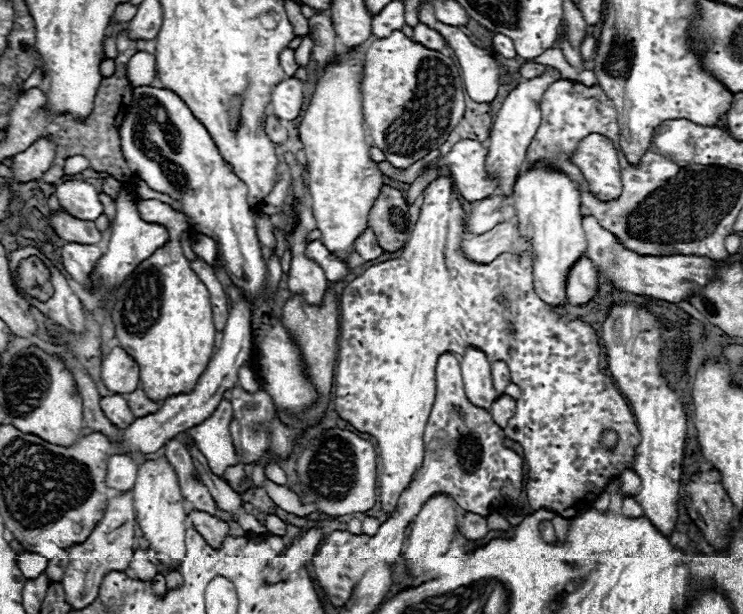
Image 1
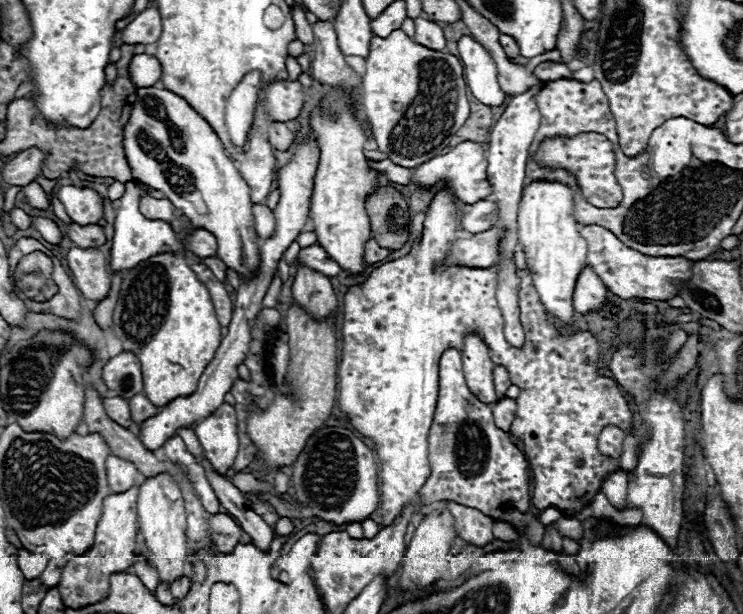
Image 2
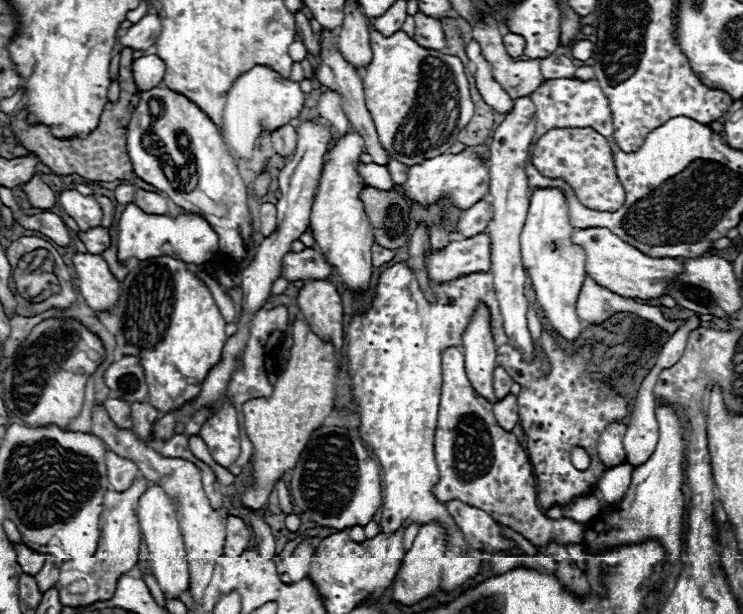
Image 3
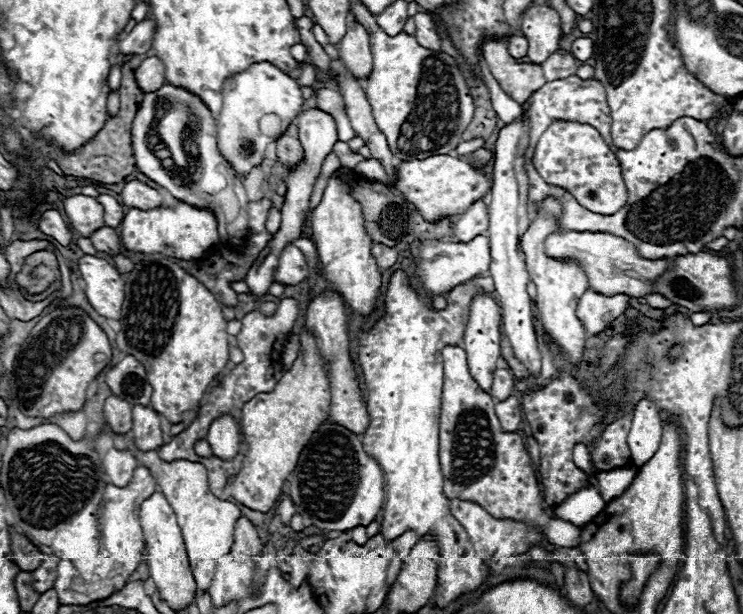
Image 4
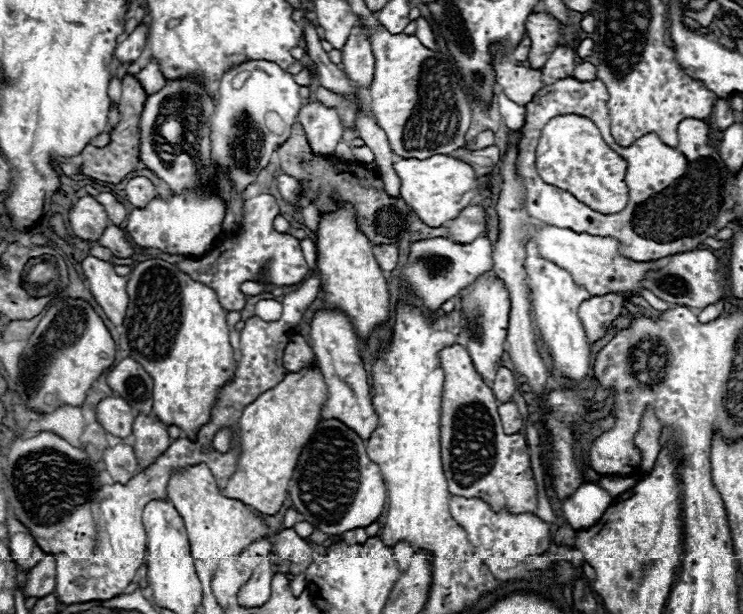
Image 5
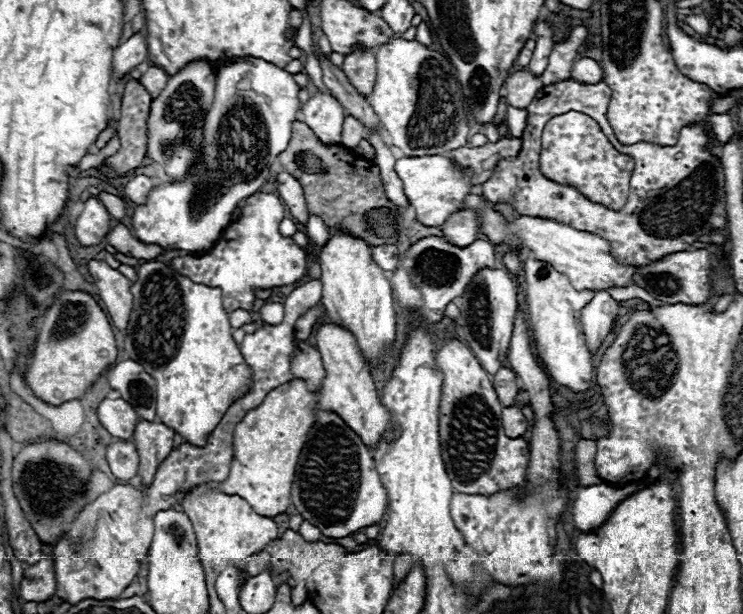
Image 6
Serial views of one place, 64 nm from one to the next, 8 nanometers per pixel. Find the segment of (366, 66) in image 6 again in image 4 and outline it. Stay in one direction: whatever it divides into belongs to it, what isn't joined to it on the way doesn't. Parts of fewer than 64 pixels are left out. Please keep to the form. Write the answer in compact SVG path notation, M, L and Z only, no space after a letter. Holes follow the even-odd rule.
M348 14L346 34L338 42L338 52L344 66L356 76L366 78L372 70L372 50L370 50L370 36L362 24L356 22L354 14Z

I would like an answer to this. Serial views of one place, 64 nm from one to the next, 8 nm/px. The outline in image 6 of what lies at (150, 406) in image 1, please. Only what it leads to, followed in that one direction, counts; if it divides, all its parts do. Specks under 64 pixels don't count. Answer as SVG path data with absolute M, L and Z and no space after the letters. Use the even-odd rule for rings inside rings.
M140 420L134 428L132 442L138 452L138 476L142 478L144 484L152 482L156 466L170 454L174 448L174 432L164 426L162 422L148 422Z

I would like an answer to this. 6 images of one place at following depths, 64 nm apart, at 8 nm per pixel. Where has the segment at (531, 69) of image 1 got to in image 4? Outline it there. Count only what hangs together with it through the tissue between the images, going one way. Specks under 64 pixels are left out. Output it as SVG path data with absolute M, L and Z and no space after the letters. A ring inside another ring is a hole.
M554 52L548 60L542 64L544 78L552 82L552 78L568 78L576 72L576 58L570 52Z

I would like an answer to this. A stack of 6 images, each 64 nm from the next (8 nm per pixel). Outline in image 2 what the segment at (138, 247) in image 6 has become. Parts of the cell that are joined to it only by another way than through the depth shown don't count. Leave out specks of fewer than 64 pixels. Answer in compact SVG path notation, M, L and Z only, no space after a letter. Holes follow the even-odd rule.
M72 222L72 224L62 224L62 230L64 230L66 238L70 238L78 246L96 246L98 248L106 242L104 228L98 224L80 226L80 224Z

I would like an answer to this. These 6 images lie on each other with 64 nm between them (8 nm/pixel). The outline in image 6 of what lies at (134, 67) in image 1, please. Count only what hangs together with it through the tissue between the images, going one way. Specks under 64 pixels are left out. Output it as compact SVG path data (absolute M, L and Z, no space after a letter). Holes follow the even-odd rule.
M150 66L150 68L142 74L140 84L148 90L148 94L150 94L152 98L156 98L156 96L160 94L160 90L164 90L166 80L168 80L168 76L164 74L164 70L160 70L160 68L156 68L156 66Z

